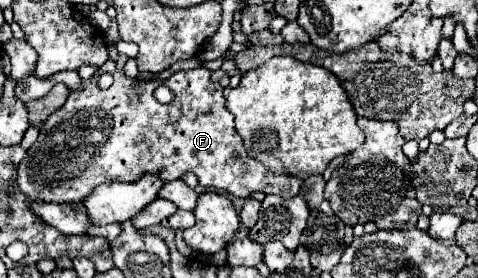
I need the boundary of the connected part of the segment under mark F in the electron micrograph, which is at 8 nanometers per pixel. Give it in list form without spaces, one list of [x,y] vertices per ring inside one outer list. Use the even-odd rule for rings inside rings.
[[[107,60],[93,78],[85,82],[81,92],[71,90],[63,108],[53,112],[49,120],[41,126],[37,142],[27,150],[27,156],[19,162],[17,168],[17,184],[23,194],[27,194],[35,202],[81,202],[89,192],[107,182],[131,182],[139,180],[141,174],[153,172],[161,174],[163,180],[177,180],[183,172],[193,172],[199,178],[199,184],[217,192],[227,192],[239,198],[247,198],[253,192],[277,194],[283,198],[291,198],[299,194],[303,184],[301,178],[295,176],[279,176],[263,168],[261,162],[247,156],[243,148],[241,136],[233,126],[233,114],[225,108],[225,96],[219,82],[211,80],[211,70],[195,68],[189,72],[175,72],[171,78],[161,82],[127,78],[121,70],[115,68],[113,60]],[[99,74],[113,74],[113,84],[107,90],[97,86]],[[157,86],[169,86],[175,94],[173,102],[159,104],[153,96]]]

